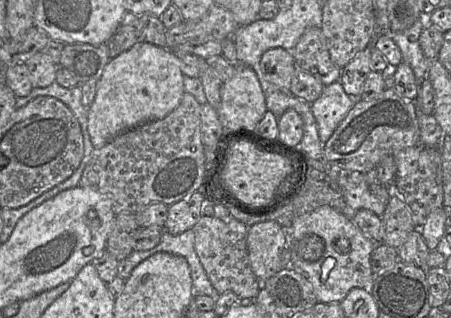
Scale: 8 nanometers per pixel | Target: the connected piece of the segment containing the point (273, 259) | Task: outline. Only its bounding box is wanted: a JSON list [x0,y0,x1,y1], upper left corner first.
[247,221,288,282]

